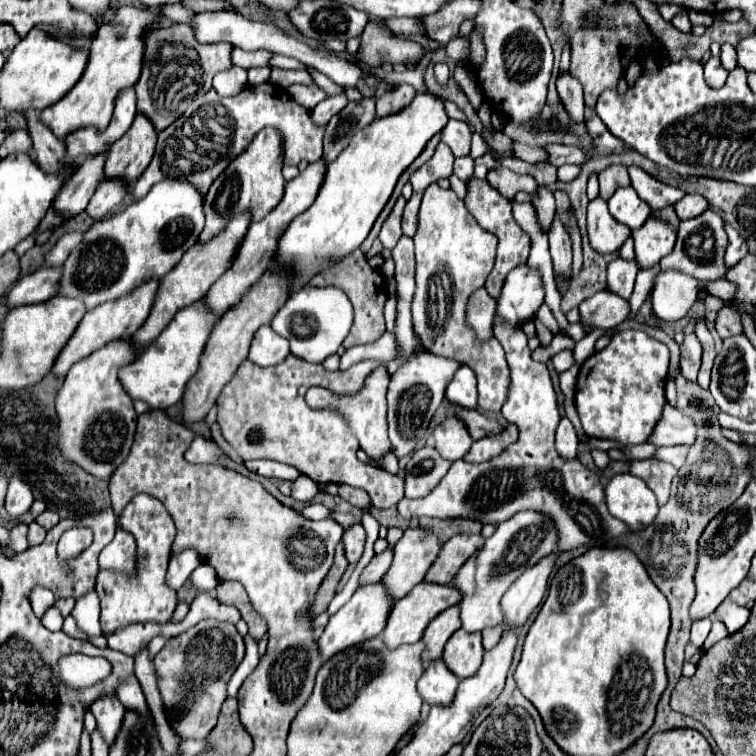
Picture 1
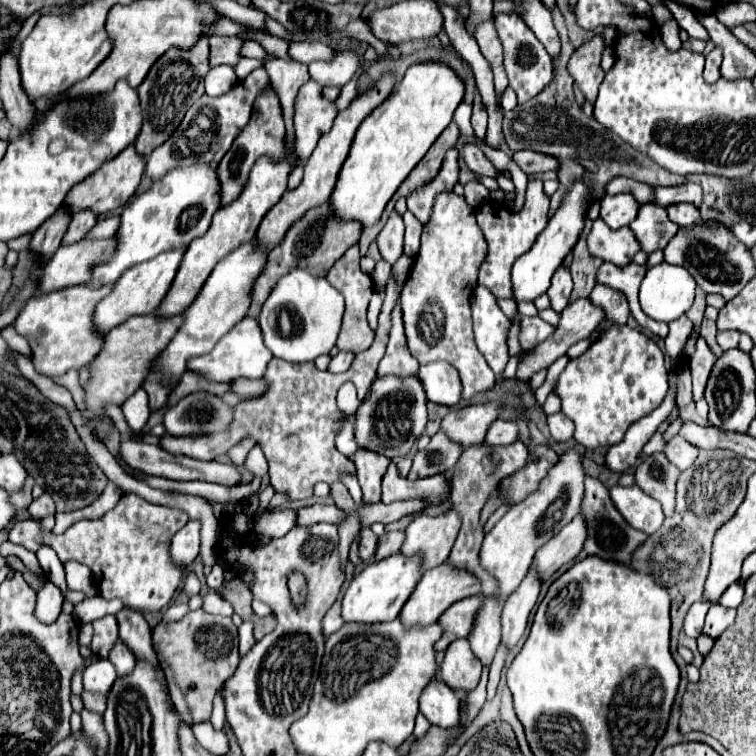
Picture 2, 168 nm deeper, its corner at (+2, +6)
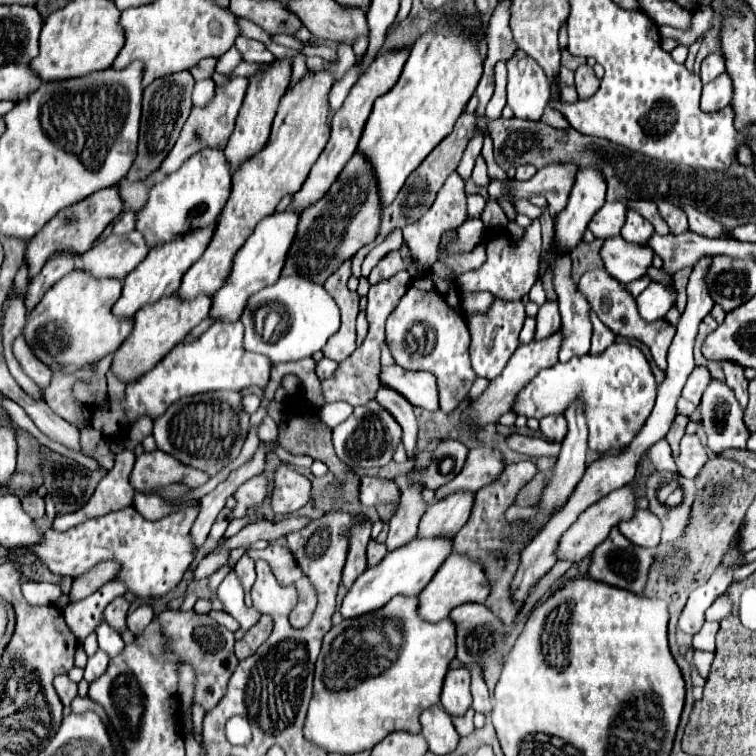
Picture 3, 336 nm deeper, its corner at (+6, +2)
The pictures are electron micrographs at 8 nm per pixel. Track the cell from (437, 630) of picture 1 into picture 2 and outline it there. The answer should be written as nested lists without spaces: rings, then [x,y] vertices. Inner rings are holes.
[[[466,597],[454,605],[450,605],[438,619],[438,625],[442,627],[442,637],[436,641],[434,649],[438,655],[446,651],[446,647],[458,639],[458,637],[468,637],[472,623],[474,623],[474,613],[480,607],[478,597]]]

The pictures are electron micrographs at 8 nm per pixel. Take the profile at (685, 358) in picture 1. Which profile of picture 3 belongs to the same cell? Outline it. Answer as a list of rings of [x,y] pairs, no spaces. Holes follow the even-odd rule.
[[[676,415],[676,419],[672,421],[672,427],[670,427],[670,431],[666,433],[666,441],[668,441],[668,445],[670,445],[670,449],[672,449],[672,457],[678,457],[678,443],[680,443],[680,439],[682,439],[682,435],[684,435],[684,429],[686,429],[686,425],[688,425],[688,417],[686,415]]]

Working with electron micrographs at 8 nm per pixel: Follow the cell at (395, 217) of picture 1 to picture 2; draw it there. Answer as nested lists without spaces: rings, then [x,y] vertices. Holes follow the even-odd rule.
[[[394,209],[388,217],[388,223],[378,235],[378,249],[384,261],[394,263],[402,255],[402,237],[404,237],[404,223],[400,213]]]

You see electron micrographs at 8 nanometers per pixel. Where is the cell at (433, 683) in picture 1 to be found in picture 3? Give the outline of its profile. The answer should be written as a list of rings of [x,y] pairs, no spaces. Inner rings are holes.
[[[430,707],[420,715],[422,735],[428,743],[428,749],[434,755],[452,753],[458,745],[460,735],[452,725],[452,717],[442,707]]]

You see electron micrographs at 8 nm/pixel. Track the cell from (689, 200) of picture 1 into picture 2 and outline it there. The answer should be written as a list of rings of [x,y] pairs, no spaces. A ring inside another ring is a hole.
[[[688,203],[670,205],[670,207],[666,207],[666,211],[668,211],[668,217],[678,225],[692,225],[692,223],[700,221],[700,211],[696,209],[696,205],[688,205]]]

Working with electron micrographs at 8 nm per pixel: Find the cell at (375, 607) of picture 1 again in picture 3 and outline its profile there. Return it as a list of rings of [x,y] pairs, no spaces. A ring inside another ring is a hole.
[[[414,537],[412,541],[408,541],[408,545],[390,551],[382,563],[378,563],[376,567],[368,567],[352,585],[352,589],[346,593],[344,603],[340,607],[340,613],[344,619],[352,619],[370,611],[380,609],[382,605],[386,605],[394,595],[408,595],[408,597],[416,597],[436,575],[436,571],[440,569],[442,561],[454,551],[454,539],[452,537]]]

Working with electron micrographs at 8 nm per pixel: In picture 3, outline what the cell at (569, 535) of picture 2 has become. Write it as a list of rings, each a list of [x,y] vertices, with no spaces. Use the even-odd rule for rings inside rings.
[[[636,481],[628,483],[622,489],[616,489],[612,493],[608,493],[606,497],[602,497],[598,503],[590,505],[580,517],[578,521],[562,535],[560,545],[558,545],[558,559],[570,559],[574,563],[582,561],[586,555],[590,555],[594,551],[596,545],[600,545],[600,541],[604,541],[608,537],[608,533],[612,531],[612,527],[620,525],[620,521],[628,521],[634,517],[636,513],[636,493],[634,493],[634,485]]]

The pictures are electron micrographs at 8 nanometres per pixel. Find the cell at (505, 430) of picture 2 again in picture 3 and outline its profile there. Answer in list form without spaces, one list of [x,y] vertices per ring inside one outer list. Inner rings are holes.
[[[510,435],[508,439],[508,447],[518,451],[518,453],[524,453],[528,457],[558,457],[560,453],[560,443],[552,443],[548,439],[542,439],[542,437],[526,437],[526,435]]]

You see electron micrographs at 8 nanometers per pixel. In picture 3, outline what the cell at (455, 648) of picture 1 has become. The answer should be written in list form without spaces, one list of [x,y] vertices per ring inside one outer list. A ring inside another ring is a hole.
[[[466,667],[450,669],[444,679],[442,707],[452,717],[462,717],[472,705],[470,697],[470,671]]]

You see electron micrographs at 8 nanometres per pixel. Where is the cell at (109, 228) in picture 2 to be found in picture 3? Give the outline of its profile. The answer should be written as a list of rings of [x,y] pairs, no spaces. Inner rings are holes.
[[[124,211],[120,219],[114,223],[114,233],[130,233],[136,229],[136,213],[134,211]]]

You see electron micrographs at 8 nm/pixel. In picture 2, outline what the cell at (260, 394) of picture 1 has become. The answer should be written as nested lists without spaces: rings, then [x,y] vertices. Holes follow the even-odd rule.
[[[388,279],[386,285],[386,299],[384,307],[380,311],[378,329],[374,343],[358,353],[350,365],[350,369],[342,375],[334,375],[330,371],[316,369],[314,363],[290,363],[284,359],[274,357],[268,363],[268,369],[264,373],[264,381],[268,383],[268,389],[256,397],[240,401],[234,407],[232,423],[224,433],[208,433],[200,437],[172,437],[162,435],[162,447],[170,453],[182,453],[194,459],[210,461],[230,449],[230,445],[240,443],[244,437],[254,437],[256,443],[262,447],[268,463],[270,463],[270,485],[282,493],[288,493],[290,499],[308,499],[312,497],[312,487],[318,481],[336,483],[342,479],[342,475],[356,475],[356,465],[352,459],[342,455],[336,449],[336,435],[340,429],[350,423],[354,425],[356,417],[346,415],[340,411],[336,403],[336,393],[342,383],[352,381],[356,385],[357,397],[362,401],[376,377],[376,369],[380,359],[384,357],[384,349],[388,343],[390,333],[390,313],[394,307],[394,301],[398,297],[398,287],[392,279]]]

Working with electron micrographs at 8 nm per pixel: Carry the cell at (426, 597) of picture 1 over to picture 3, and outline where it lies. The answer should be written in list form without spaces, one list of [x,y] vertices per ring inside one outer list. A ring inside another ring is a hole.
[[[452,553],[444,565],[438,569],[436,577],[426,585],[426,589],[418,595],[420,599],[420,615],[430,621],[442,621],[448,617],[448,613],[464,603],[484,603],[486,597],[490,595],[490,583],[486,579],[486,573],[482,569],[480,563],[474,563],[472,559],[460,555],[460,553]]]

